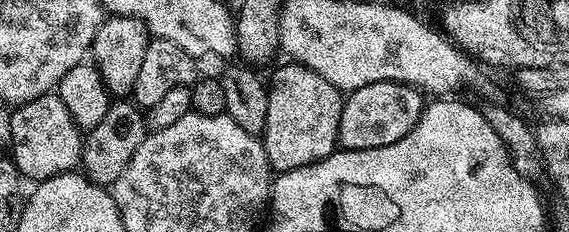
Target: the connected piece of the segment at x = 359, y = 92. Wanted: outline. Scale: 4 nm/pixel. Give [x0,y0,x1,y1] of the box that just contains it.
[338,82,425,151]

